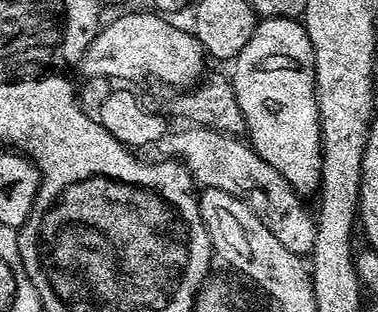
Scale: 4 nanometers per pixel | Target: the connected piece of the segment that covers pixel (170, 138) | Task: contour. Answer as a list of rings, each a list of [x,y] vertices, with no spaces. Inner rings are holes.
[[[199,125],[187,129],[189,131],[173,130],[160,140],[158,150],[164,154],[161,156],[181,160],[201,188],[222,189],[250,205],[266,229],[270,229],[270,233],[274,233],[274,237],[278,237],[278,241],[282,241],[290,253],[311,256],[316,237],[316,221],[310,207],[308,211],[304,204],[307,202],[289,185],[286,177],[282,177],[274,165],[262,161],[260,154],[245,140],[243,143],[240,137]]]

